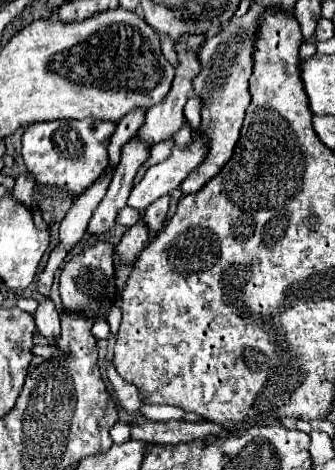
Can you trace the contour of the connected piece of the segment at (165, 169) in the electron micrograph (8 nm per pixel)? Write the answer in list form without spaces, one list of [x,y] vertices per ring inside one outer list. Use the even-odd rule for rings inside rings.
[[[193,132],[193,144],[187,150],[173,148],[173,154],[147,170],[143,180],[133,186],[131,190],[131,208],[143,212],[153,200],[171,194],[183,178],[205,158],[205,142],[201,138],[201,132]]]

